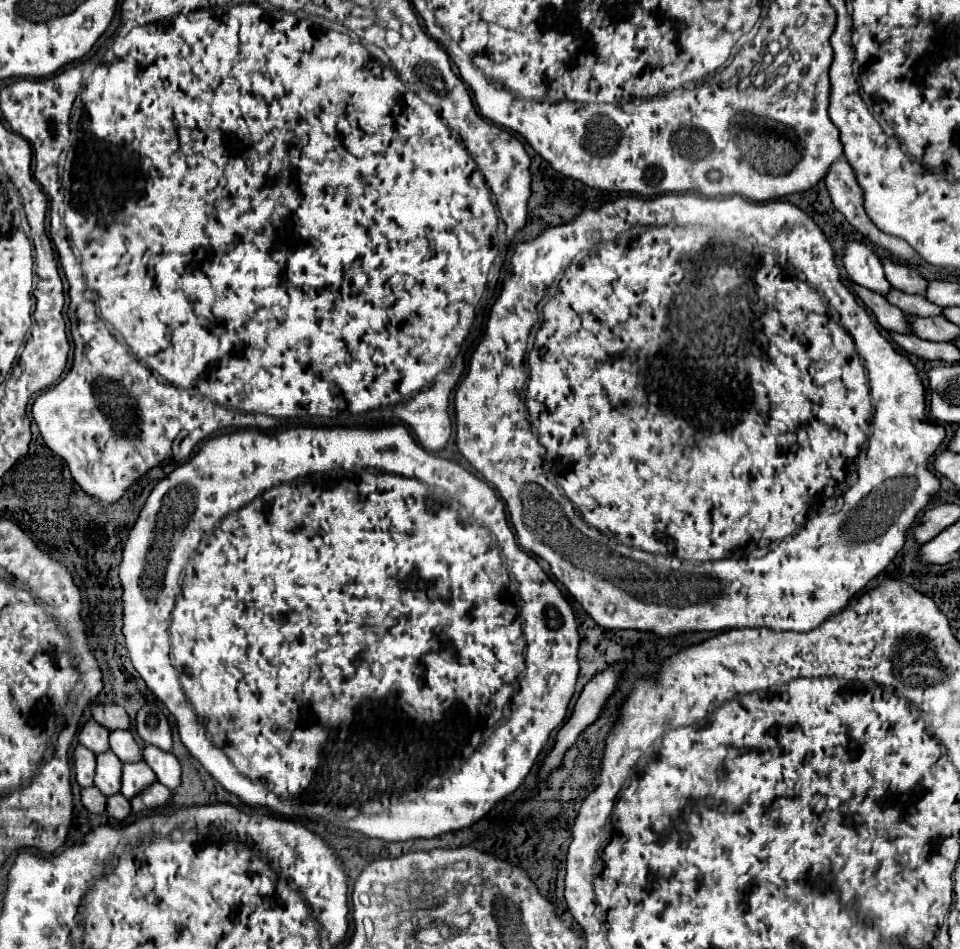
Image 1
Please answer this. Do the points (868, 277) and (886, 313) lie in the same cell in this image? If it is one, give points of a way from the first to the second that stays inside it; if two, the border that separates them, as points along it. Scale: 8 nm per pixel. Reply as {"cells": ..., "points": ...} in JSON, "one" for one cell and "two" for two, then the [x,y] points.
{"cells":"two","points":[[854,285],[862,286],[863,288],[867,288],[867,290],[871,290],[871,292],[876,292],[877,294],[882,294],[886,297]]}

